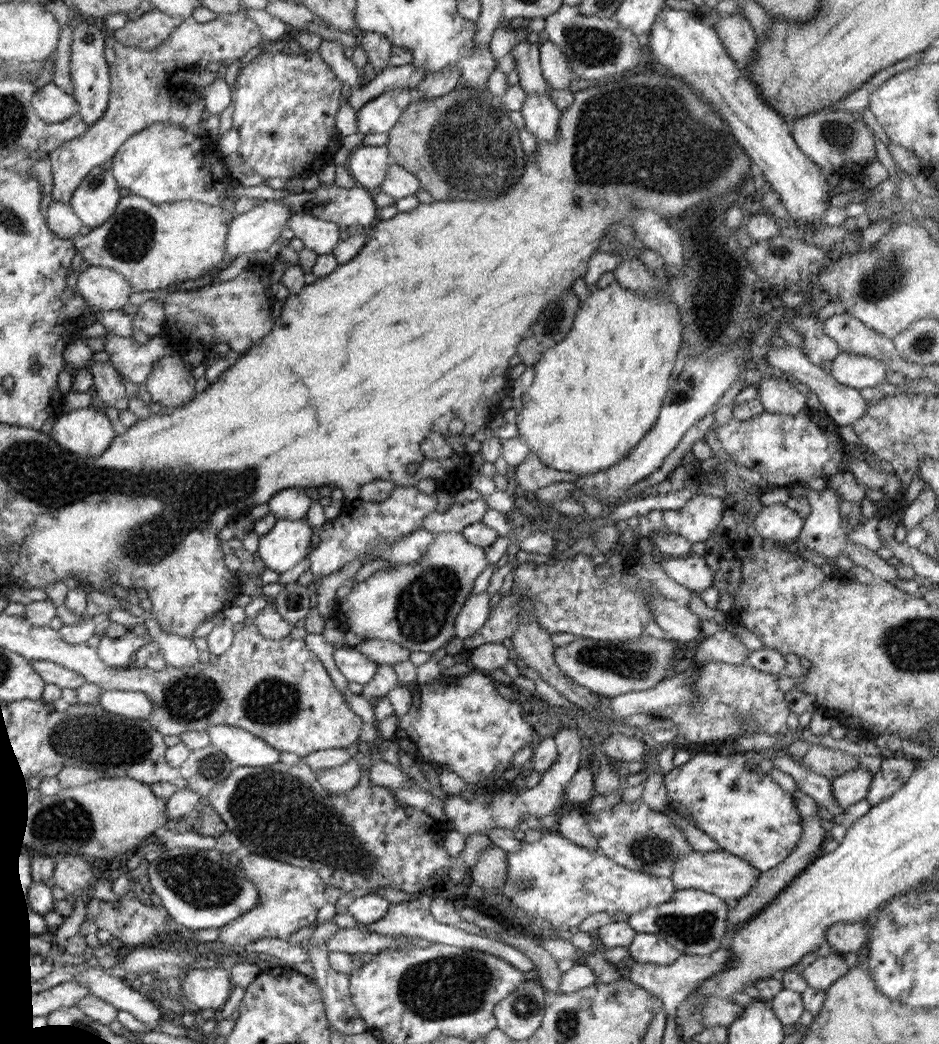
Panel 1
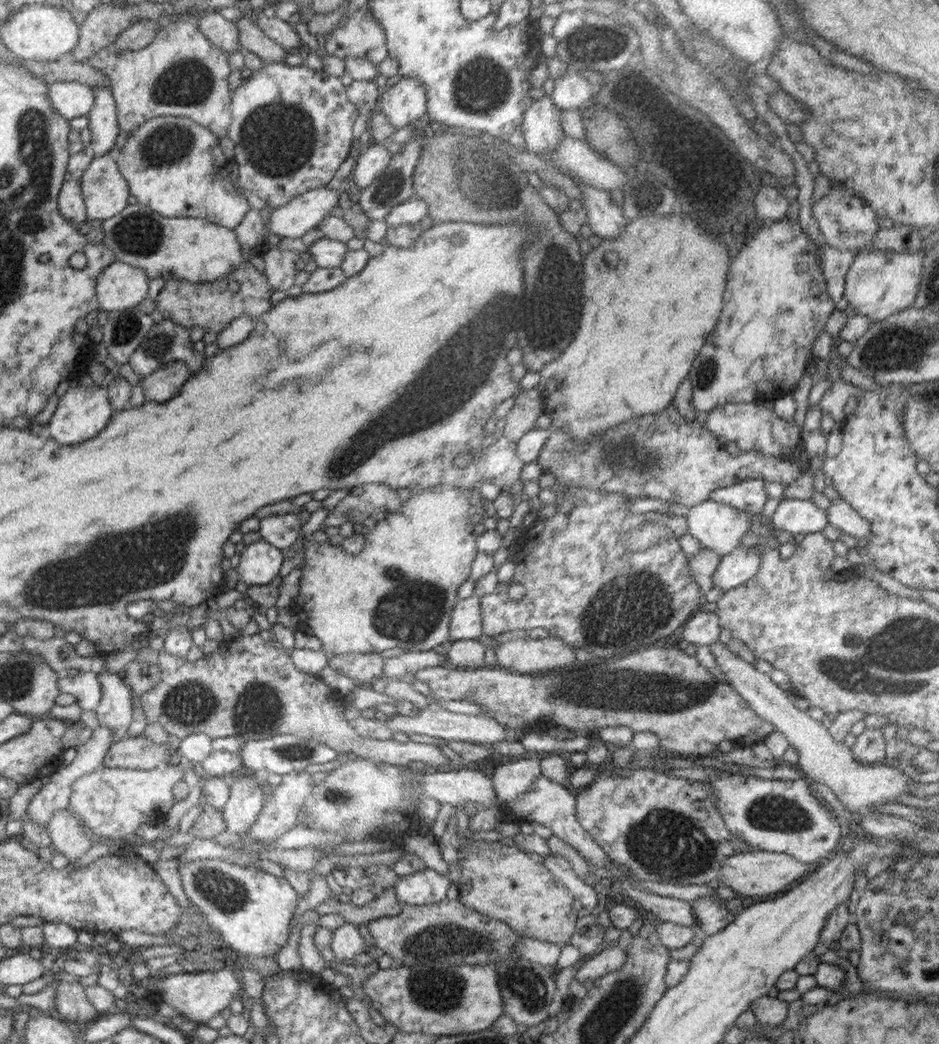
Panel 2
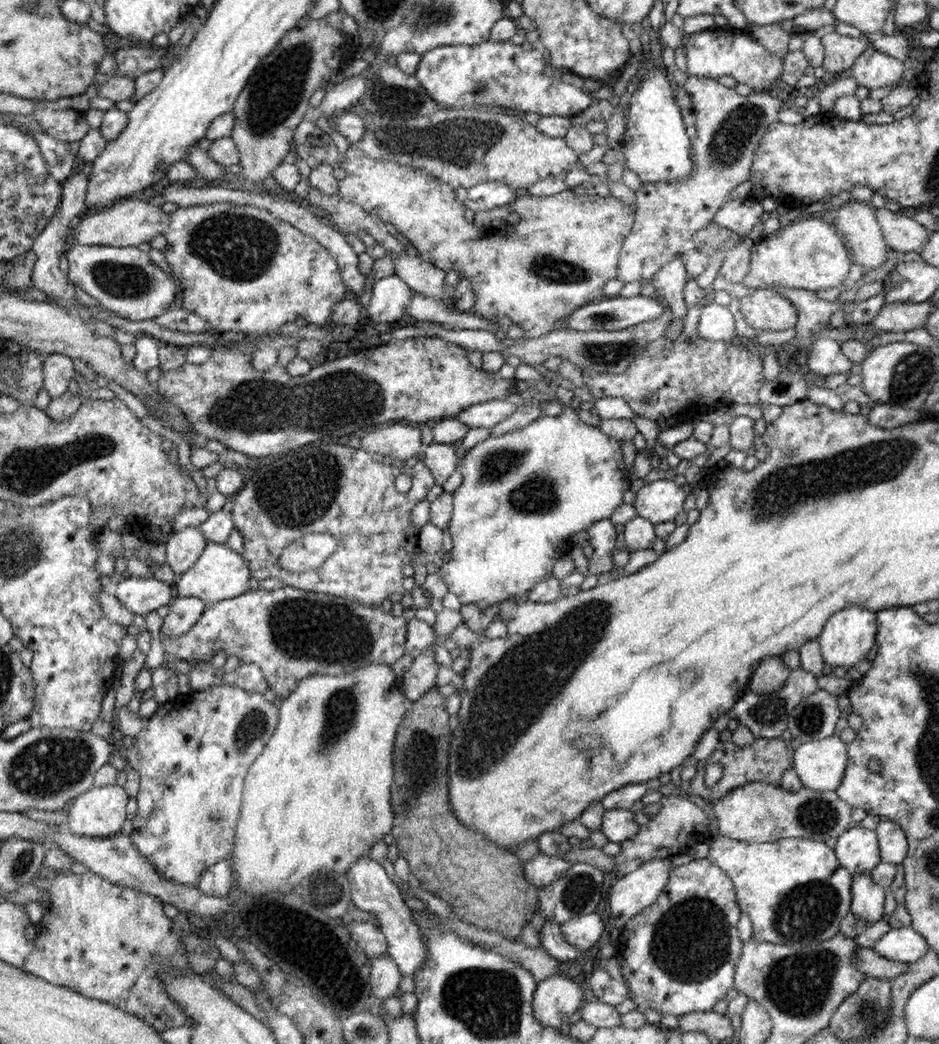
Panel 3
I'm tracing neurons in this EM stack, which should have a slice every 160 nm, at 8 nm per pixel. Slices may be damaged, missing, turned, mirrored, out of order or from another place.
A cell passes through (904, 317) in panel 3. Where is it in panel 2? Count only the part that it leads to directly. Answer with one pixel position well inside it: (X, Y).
(17, 724)

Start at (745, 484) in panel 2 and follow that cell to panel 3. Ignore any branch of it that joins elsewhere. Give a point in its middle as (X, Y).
(184, 611)

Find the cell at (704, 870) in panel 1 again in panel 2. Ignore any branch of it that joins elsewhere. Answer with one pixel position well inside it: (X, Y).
(759, 874)

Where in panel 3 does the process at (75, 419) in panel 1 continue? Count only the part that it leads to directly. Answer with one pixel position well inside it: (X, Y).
(846, 639)

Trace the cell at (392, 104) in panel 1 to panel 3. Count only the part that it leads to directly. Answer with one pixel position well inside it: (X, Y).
(554, 998)

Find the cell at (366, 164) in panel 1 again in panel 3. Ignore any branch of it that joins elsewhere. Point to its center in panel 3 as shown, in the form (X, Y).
(582, 932)

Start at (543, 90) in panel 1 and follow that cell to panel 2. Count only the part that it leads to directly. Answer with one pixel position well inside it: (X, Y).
(542, 129)

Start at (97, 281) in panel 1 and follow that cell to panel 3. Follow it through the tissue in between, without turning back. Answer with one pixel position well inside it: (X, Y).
(819, 763)

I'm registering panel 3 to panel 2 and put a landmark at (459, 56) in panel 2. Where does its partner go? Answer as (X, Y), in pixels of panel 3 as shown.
(512, 1035)

